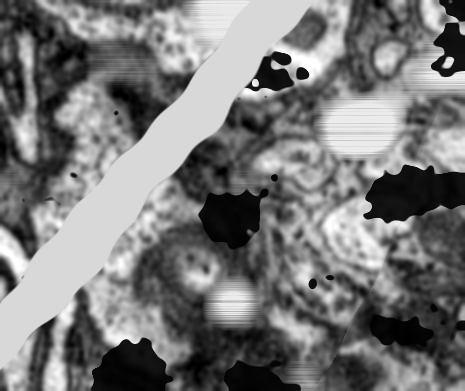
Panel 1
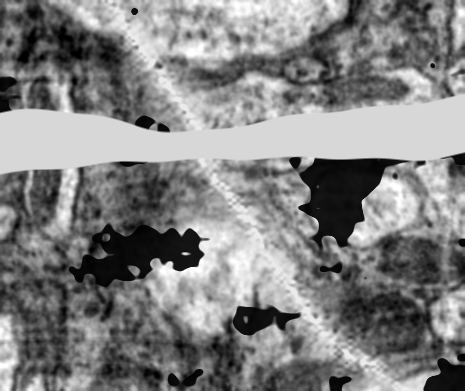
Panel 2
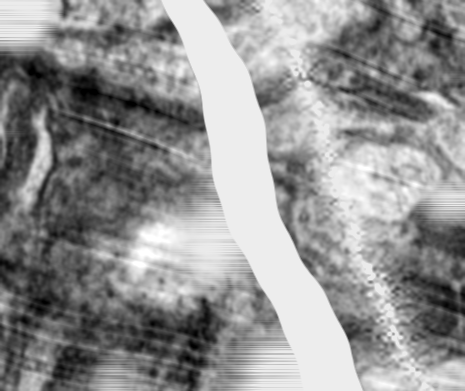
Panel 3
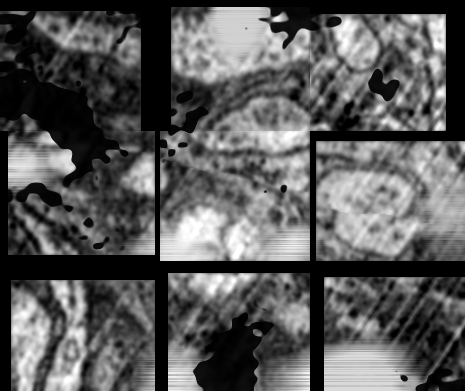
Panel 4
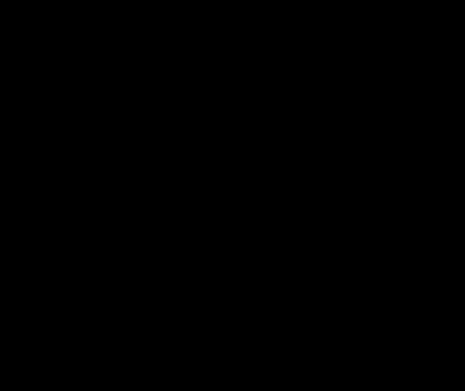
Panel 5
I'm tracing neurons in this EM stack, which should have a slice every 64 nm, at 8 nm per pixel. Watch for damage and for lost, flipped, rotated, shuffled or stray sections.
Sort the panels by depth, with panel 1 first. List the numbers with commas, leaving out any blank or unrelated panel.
1, 4, 3, 2

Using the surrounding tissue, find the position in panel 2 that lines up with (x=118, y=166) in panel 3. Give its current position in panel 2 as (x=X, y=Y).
(x=145, y=175)

